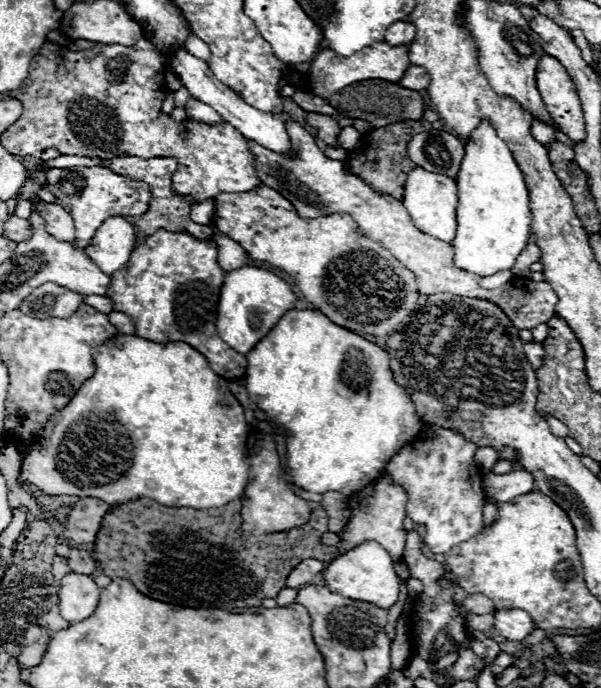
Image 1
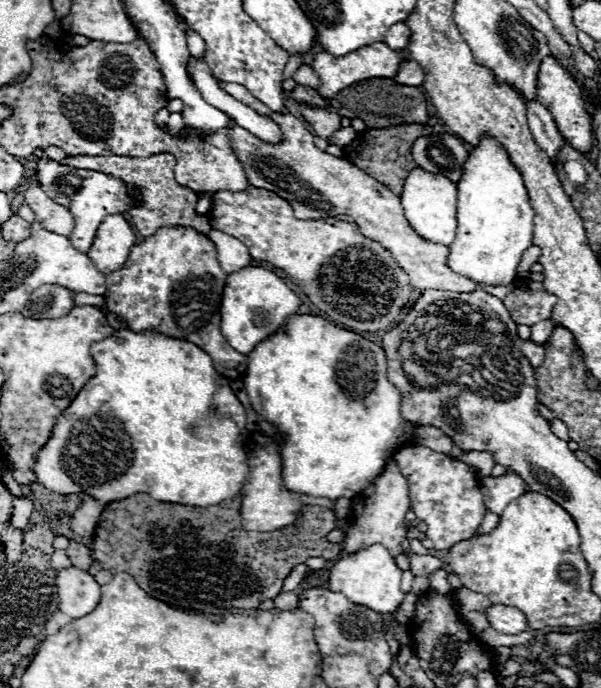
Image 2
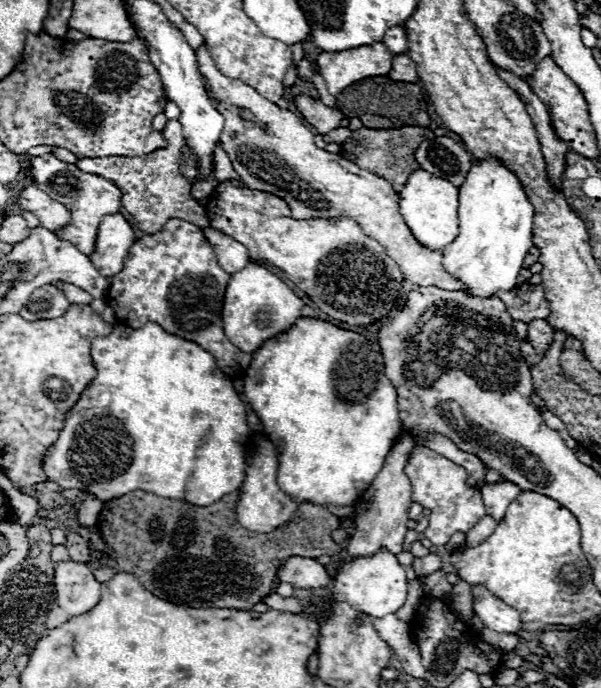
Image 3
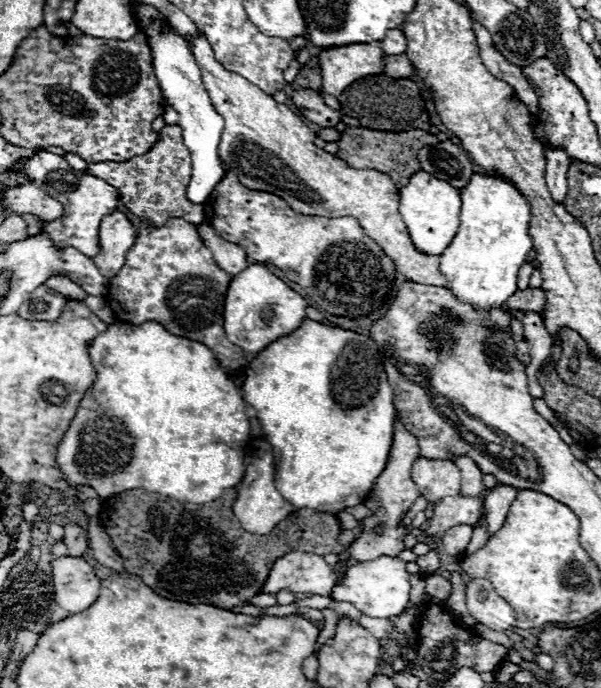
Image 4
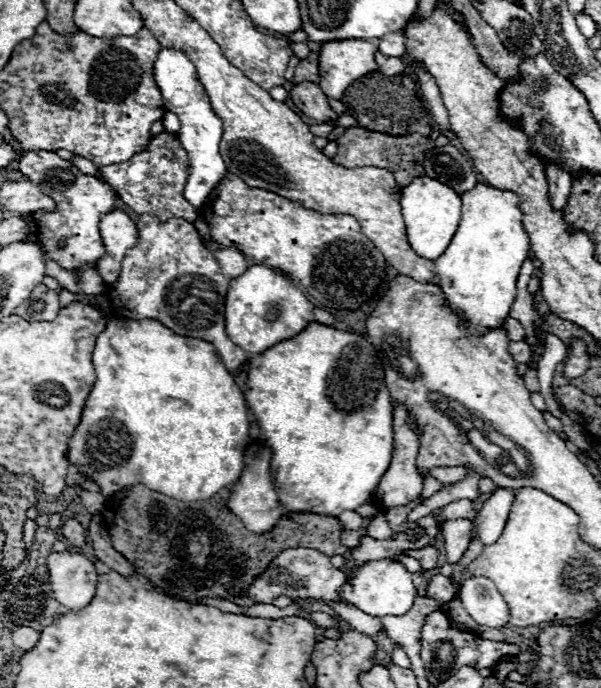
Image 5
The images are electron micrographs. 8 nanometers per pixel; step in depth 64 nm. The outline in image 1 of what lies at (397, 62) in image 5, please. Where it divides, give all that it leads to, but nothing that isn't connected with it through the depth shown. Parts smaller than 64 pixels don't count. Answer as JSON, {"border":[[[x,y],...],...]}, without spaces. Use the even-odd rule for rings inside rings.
{"border":[[[410,66],[398,84],[404,86],[404,88],[408,88],[408,90],[418,90],[418,92],[422,92],[422,90],[426,90],[428,84],[430,84],[430,76],[428,76],[426,70],[422,70],[420,66]]]}

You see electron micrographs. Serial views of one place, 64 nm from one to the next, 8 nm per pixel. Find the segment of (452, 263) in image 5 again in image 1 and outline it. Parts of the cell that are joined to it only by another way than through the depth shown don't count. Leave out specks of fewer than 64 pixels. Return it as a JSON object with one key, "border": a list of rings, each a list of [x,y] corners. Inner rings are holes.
{"border":[[[482,120],[464,144],[464,158],[456,176],[458,230],[454,238],[454,264],[478,276],[510,270],[530,240],[528,188],[508,146],[496,136],[490,120]]]}

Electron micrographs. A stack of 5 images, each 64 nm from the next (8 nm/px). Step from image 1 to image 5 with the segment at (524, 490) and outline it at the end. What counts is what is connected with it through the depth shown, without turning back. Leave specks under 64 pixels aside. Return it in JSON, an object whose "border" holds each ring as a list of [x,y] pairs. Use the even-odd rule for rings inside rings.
{"border":[[[498,488],[478,510],[474,518],[474,534],[480,536],[484,546],[496,542],[498,536],[502,534],[512,502],[514,502],[514,490]]]}

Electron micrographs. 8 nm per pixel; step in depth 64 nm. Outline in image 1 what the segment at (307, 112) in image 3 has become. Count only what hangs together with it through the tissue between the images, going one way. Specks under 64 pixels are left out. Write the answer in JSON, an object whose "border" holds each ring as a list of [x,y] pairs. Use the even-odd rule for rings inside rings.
{"border":[[[306,114],[306,122],[316,130],[316,136],[326,142],[328,148],[338,148],[338,134],[340,126],[334,116],[324,116],[324,114]]]}

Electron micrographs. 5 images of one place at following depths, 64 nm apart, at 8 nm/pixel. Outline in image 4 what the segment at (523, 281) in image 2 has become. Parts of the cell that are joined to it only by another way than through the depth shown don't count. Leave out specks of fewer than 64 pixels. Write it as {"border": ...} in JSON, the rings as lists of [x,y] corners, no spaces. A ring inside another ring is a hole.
{"border":[[[526,288],[526,290],[516,290],[508,300],[506,308],[510,310],[520,310],[520,312],[536,312],[542,314],[546,308],[544,292],[540,288]]]}

